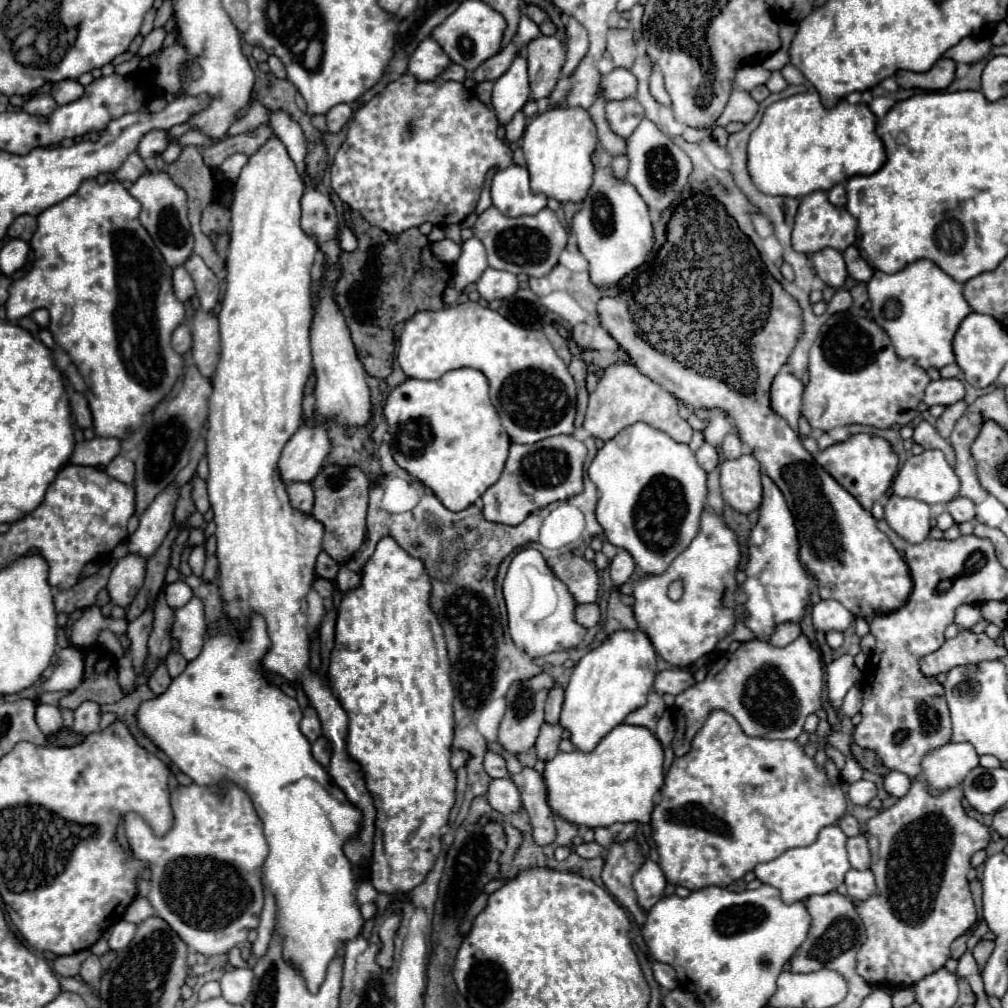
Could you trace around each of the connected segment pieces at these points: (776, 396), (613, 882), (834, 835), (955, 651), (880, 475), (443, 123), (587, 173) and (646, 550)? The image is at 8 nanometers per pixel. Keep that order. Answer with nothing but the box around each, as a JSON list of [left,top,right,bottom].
[[769,370,803,430],[601,840,647,928],[755,824,851,904],[919,630,1007,676],[815,434,897,510],[331,72,511,236],[523,108,599,202],[587,422,707,574]]

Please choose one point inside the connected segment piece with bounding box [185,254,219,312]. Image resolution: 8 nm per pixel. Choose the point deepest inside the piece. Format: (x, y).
(206, 283)

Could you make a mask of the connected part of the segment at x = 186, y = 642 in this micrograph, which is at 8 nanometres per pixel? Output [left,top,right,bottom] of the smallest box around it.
[171,598,207,660]

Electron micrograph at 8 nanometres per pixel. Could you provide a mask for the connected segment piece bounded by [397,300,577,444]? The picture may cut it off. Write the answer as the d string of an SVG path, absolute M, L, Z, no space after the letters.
M471 300L443 310L419 310L403 326L403 332L399 336L397 360L409 378L421 380L437 380L445 372L465 366L481 370L489 380L489 396L495 410L499 412L501 424L507 430L511 442L515 444L535 444L537 440L549 436L573 434L573 420L577 412L577 390L573 376L567 370L567 364L557 356L557 352L553 350L553 346L549 344L549 340L541 330L511 324L497 310L491 310Z

